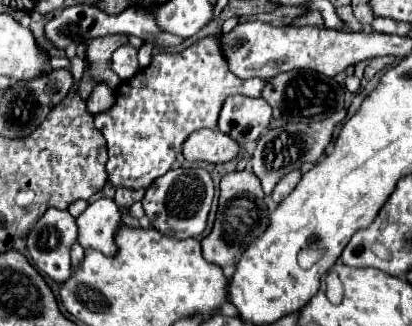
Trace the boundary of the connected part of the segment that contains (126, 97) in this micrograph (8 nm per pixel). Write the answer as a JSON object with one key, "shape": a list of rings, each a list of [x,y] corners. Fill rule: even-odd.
{"shape":[[[221,33],[207,35],[177,53],[159,51],[157,55],[153,55],[149,67],[139,69],[131,79],[123,81],[115,89],[113,107],[95,115],[95,127],[105,135],[105,141],[109,147],[107,181],[113,187],[125,187],[131,191],[147,189],[157,177],[165,175],[173,167],[173,163],[177,161],[177,155],[181,153],[185,139],[193,131],[217,129],[219,111],[223,107],[223,101],[229,95],[239,93],[239,95],[247,95],[247,97],[261,97],[261,91],[265,89],[267,79],[261,79],[261,77],[239,79],[235,73],[231,73],[227,57],[221,53],[221,37],[219,35]]]}

